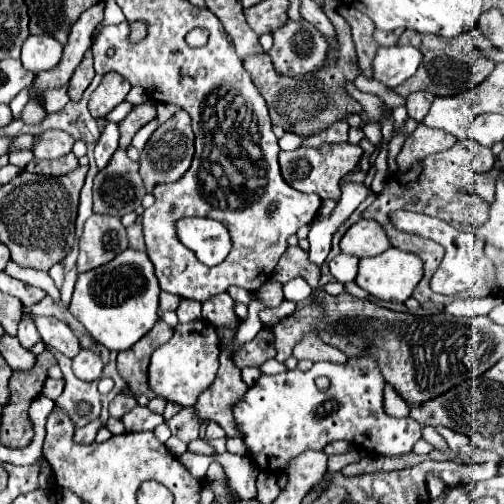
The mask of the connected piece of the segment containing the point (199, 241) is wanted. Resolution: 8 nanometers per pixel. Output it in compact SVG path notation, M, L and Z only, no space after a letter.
M179 219L177 235L205 265L219 265L231 251L229 233L215 219Z

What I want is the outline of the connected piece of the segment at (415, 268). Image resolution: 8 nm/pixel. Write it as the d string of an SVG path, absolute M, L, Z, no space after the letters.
M395 247L383 251L381 255L375 257L365 257L359 261L359 273L355 283L367 291L369 295L383 299L383 301L397 301L397 303L405 303L405 299L411 297L415 285L419 283L419 279L423 277L423 263L417 255L413 253L405 253L399 251Z

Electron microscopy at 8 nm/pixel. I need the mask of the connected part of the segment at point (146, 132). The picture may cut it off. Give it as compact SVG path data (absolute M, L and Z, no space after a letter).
M153 119L153 123L149 123L149 125L143 125L137 133L135 133L135 137L133 137L133 147L137 147L137 149L141 149L145 143L147 143L147 139L151 137L151 133L155 131L159 127L159 123Z

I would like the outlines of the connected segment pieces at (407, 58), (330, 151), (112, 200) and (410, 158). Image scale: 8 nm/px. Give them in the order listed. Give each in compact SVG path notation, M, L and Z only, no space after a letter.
M413 46L379 47L371 61L373 79L395 89L417 71L419 63L421 53Z
M325 143L321 147L299 147L295 151L281 151L279 153L279 165L281 175L287 185L301 193L317 193L321 199L339 199L339 181L343 175L351 173L359 159L363 155L363 149L353 143Z
M125 149L115 151L111 163L93 179L93 213L123 217L135 211L145 195L137 169L139 165L125 155Z
M423 123L417 125L417 129L405 139L405 145L401 153L397 155L399 171L407 171L415 159L423 159L431 153L445 151L453 147L457 139L453 135L447 135L445 131L435 131Z

